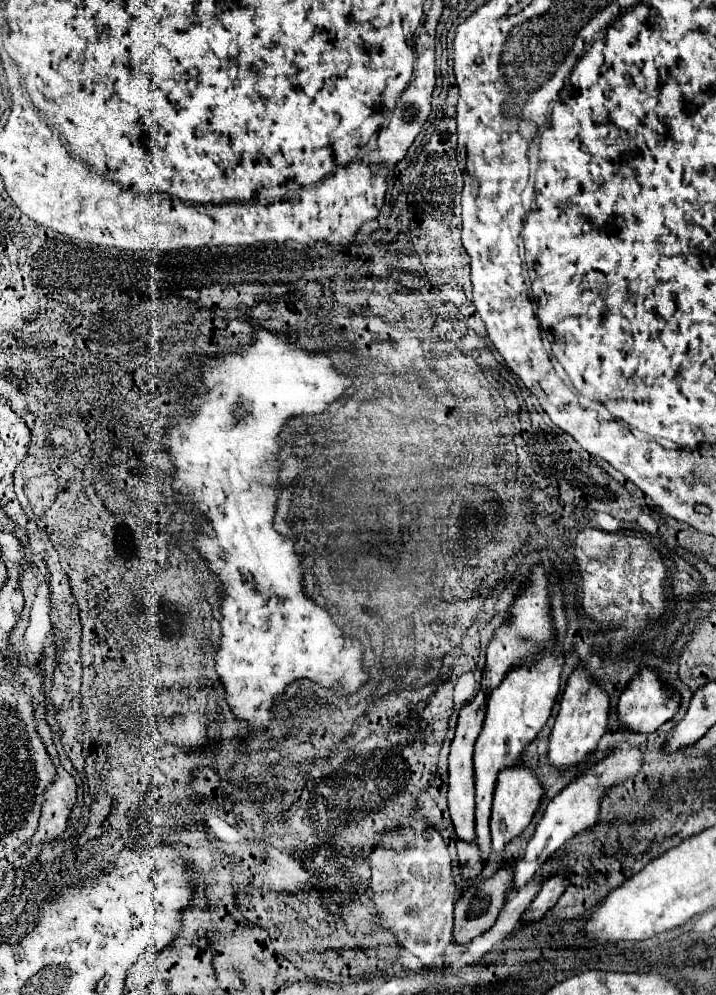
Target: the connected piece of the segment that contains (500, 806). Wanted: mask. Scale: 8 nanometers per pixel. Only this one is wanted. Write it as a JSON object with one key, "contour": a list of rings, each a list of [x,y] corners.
{"contour":[[[521,764],[499,772],[495,796],[493,796],[493,820],[491,820],[491,844],[495,852],[503,850],[515,836],[519,836],[527,828],[537,808],[541,806],[543,796],[545,796],[545,788],[527,766]]]}

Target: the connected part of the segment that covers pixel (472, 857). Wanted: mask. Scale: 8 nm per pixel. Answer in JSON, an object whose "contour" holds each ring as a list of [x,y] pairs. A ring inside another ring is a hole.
{"contour":[[[457,840],[457,854],[459,854],[459,860],[469,860],[469,864],[463,866],[463,876],[467,880],[471,880],[477,874],[481,874],[485,860],[483,860],[483,854],[481,854],[477,844],[469,844],[469,842],[463,842],[463,840]]]}

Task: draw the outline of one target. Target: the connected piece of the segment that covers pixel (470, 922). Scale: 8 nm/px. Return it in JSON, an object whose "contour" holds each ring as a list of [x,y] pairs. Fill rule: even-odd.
{"contour":[[[499,868],[499,870],[497,870],[493,876],[489,876],[487,880],[473,882],[473,884],[461,894],[461,898],[455,902],[455,928],[453,928],[455,942],[457,942],[457,944],[467,944],[467,942],[471,942],[473,938],[481,936],[483,932],[487,932],[487,930],[495,924],[499,912],[503,910],[509,892],[513,892],[513,870],[509,870],[509,868]]]}

